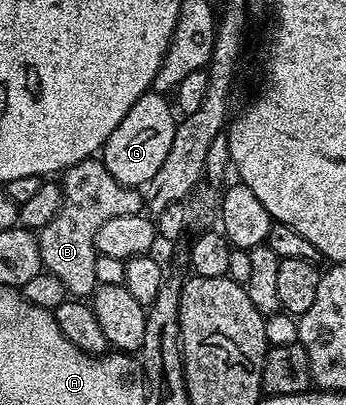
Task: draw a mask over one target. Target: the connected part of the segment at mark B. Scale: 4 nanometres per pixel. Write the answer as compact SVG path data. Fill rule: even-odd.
M92 157L62 172L63 208L49 225L38 228L43 270L65 285L68 296L90 297L95 294L95 234L109 217L138 215L144 210L145 199L138 190L123 187L105 169L102 158Z

